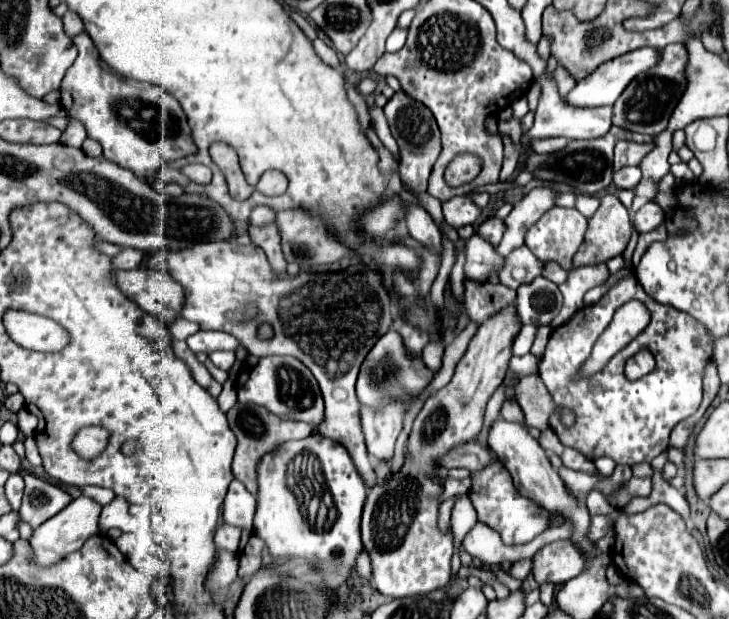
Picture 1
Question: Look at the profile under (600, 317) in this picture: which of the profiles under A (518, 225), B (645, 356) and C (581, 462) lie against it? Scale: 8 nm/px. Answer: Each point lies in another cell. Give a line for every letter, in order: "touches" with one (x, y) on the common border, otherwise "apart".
A: apart
B: touches (647, 372)
C: touches (579, 452)

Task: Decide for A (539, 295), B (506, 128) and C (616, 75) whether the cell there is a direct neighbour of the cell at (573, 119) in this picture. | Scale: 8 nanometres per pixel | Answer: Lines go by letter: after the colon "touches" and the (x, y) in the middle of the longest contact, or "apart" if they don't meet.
A: apart
B: touches (521, 142)
C: touches (585, 106)

